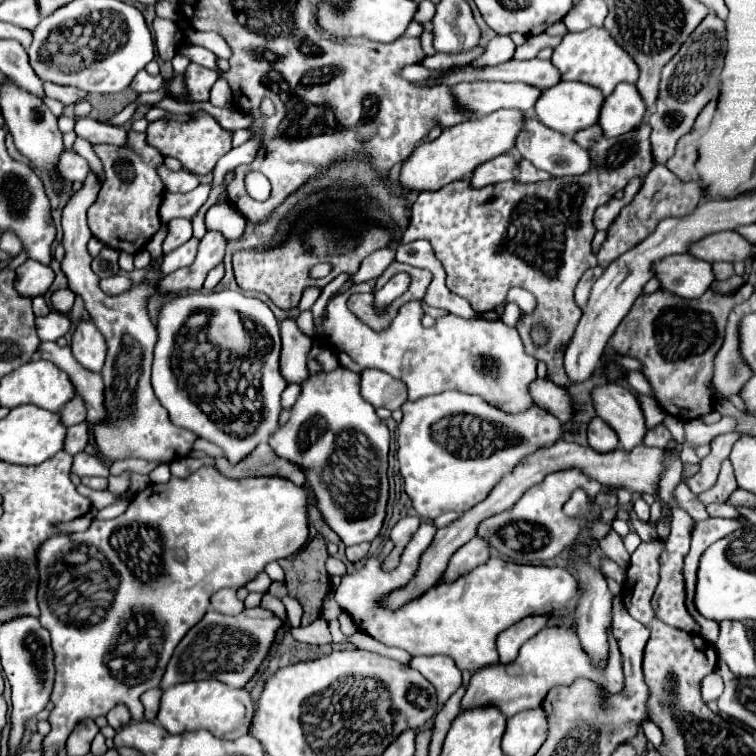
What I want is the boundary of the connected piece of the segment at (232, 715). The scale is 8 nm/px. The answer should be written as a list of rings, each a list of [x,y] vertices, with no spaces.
[[[203,680],[203,682],[185,682],[175,684],[163,692],[161,710],[157,714],[157,722],[171,734],[191,732],[205,728],[213,732],[213,736],[223,740],[235,740],[247,734],[247,728],[253,718],[253,700],[247,690],[235,690],[225,686],[217,680]]]

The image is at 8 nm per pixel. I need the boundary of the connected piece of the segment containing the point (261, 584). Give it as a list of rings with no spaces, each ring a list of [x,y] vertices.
[[[259,572],[249,584],[247,584],[247,590],[249,592],[267,592],[271,586],[271,578],[265,574],[265,572]]]

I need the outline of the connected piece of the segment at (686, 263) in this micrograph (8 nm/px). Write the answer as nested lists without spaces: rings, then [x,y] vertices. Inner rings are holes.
[[[677,254],[657,260],[653,272],[661,284],[661,290],[667,290],[681,298],[703,296],[703,292],[715,280],[711,264],[691,254]]]

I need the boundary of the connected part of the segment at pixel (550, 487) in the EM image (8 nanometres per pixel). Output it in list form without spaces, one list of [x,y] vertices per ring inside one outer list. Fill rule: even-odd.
[[[561,470],[561,472],[549,474],[541,484],[531,486],[515,502],[515,506],[479,522],[477,536],[481,540],[485,540],[503,558],[507,558],[511,562],[517,562],[517,564],[535,564],[535,562],[541,562],[541,560],[555,558],[579,534],[577,520],[567,518],[561,510],[575,488],[583,488],[589,496],[595,498],[597,492],[601,490],[601,484],[587,478],[579,470]]]

